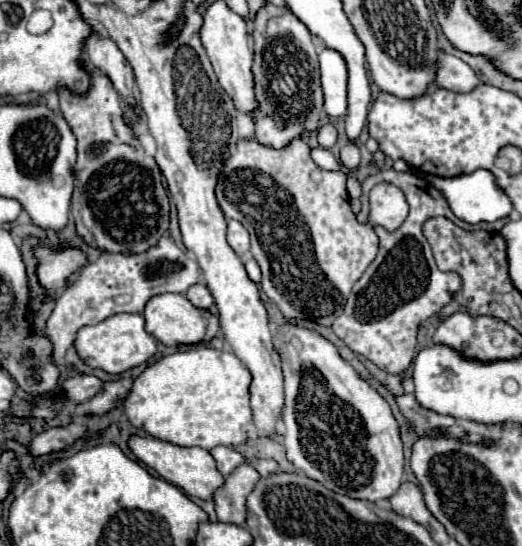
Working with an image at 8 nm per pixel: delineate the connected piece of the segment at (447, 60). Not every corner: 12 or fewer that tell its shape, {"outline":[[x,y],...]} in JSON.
{"outline":[[438,54],[438,88],[470,92],[480,84],[468,64]]}

